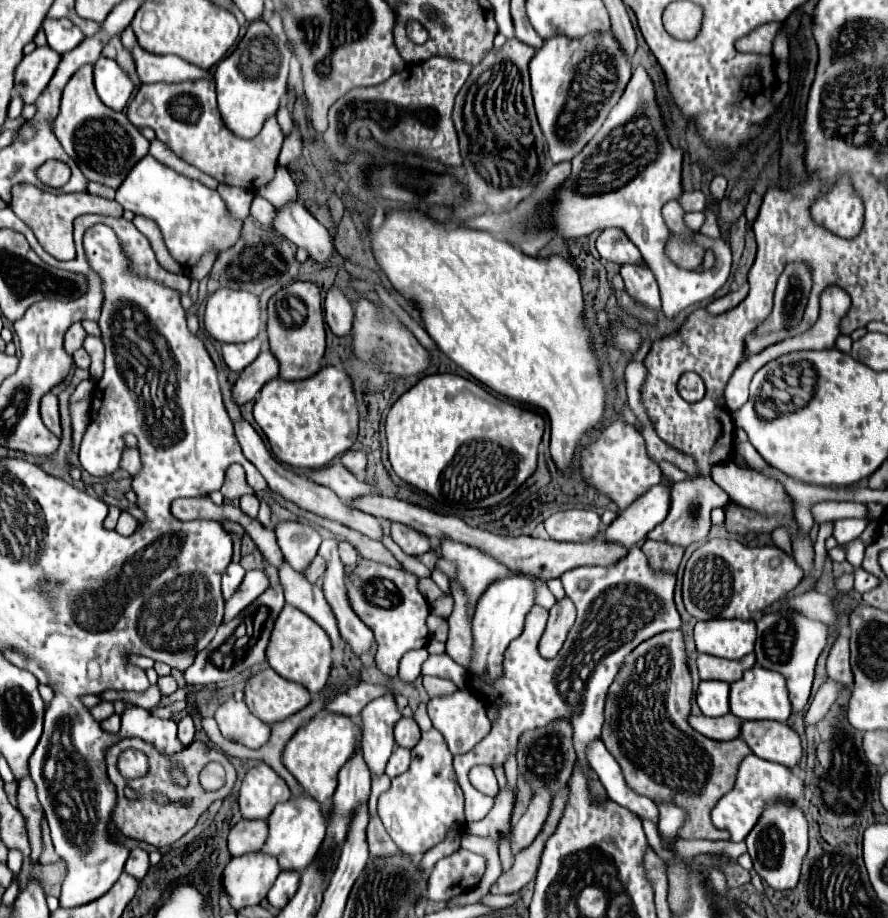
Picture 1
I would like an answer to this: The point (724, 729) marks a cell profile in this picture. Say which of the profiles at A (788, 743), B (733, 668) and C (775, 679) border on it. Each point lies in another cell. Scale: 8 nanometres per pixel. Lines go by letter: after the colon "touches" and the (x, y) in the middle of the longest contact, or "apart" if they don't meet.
A: touches (740, 729)
B: apart
C: touches (735, 716)

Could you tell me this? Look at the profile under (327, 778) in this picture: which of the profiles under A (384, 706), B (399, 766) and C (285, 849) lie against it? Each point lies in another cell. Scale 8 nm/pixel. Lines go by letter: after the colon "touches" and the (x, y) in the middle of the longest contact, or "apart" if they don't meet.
A: touches (359, 733)
B: apart
C: touches (312, 797)

